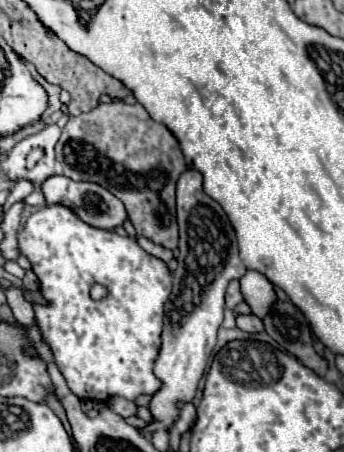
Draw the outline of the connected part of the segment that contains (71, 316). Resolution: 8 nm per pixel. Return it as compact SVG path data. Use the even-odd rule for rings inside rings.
M50 205L30 215L18 235L20 251L32 263L40 281L40 293L46 299L44 305L34 305L36 323L40 325L44 339L50 343L68 387L80 399L100 401L108 401L116 395L128 401L134 401L140 393L152 395L160 387L160 381L156 381L152 373L152 365L160 349L164 303L172 291L172 277L166 263L148 255L130 237L84 225L84 221L64 205ZM94 283L108 289L108 295L100 301L90 299L90 287Z

